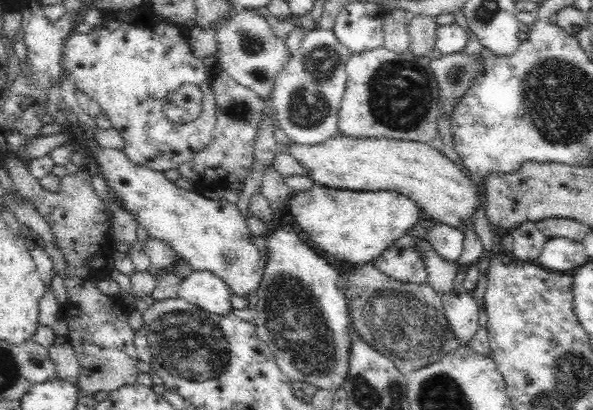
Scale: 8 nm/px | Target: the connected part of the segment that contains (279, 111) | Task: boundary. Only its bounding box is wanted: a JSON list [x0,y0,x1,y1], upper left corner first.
[268,27,352,146]

